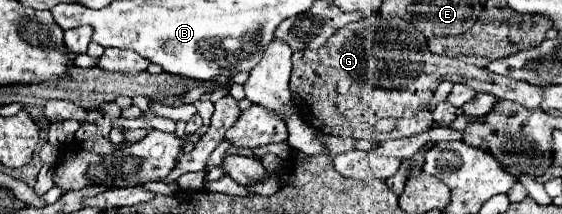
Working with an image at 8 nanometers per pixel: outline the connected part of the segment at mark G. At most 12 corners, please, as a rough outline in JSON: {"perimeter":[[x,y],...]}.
{"perimeter":[[405,19],[349,23],[293,53],[291,95],[321,133],[432,125],[445,79],[539,107],[541,87],[435,55]]}

